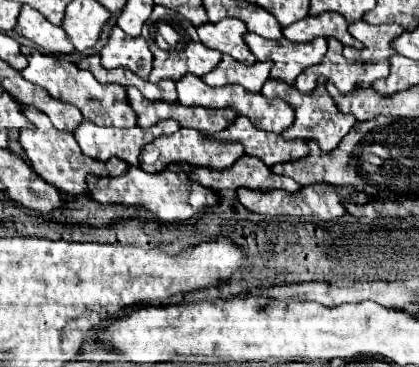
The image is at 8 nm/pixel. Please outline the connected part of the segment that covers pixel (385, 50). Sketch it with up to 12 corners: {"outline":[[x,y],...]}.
{"outline":[[399,24],[349,26],[363,50],[347,46],[349,62],[379,62],[393,54],[391,42],[403,34]]}

